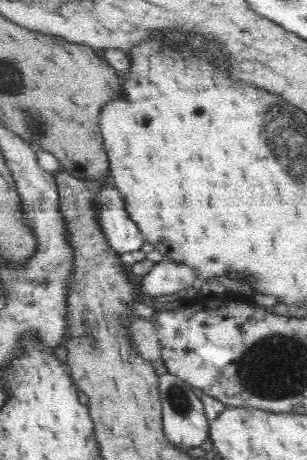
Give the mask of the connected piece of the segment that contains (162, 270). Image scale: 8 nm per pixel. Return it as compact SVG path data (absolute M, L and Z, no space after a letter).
M164 260L154 263L152 269L142 275L138 282L138 290L142 296L157 298L165 295L172 295L192 286L196 277L195 270L184 264Z

